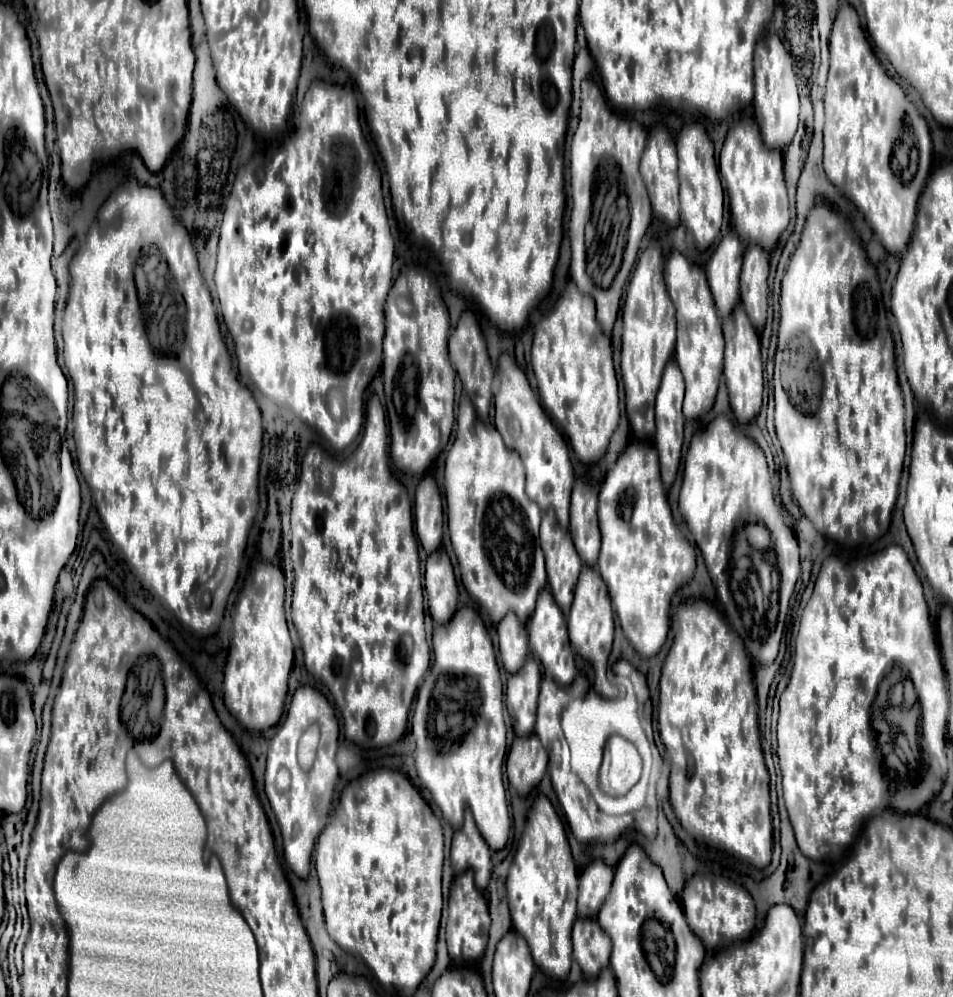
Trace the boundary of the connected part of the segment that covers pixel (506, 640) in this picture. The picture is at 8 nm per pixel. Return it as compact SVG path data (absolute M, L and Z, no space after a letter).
M507 615L499 625L499 657L507 673L517 673L527 659L527 629L525 623L517 623L513 615Z

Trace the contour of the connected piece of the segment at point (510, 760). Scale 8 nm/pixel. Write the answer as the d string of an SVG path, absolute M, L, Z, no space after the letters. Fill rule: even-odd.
M531 735L531 737L517 737L513 747L511 747L511 753L507 757L507 779L509 779L509 785L521 795L521 797L527 797L543 779L545 775L545 769L547 769L547 751L543 749L541 741L537 735Z

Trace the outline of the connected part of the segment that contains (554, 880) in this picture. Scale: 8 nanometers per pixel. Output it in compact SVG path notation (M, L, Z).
M545 795L537 797L529 813L513 865L509 869L507 887L513 927L527 941L535 965L545 975L565 981L571 969L571 929L577 919L577 871L563 823Z

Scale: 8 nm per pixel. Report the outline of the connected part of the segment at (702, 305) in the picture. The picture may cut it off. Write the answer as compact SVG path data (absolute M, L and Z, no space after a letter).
M673 251L669 255L663 277L667 293L677 309L675 361L687 383L683 415L685 419L699 419L711 411L721 377L721 351L725 345L721 339L721 319L717 319L717 311L713 311L713 297L709 291L705 271L689 263L679 251Z

